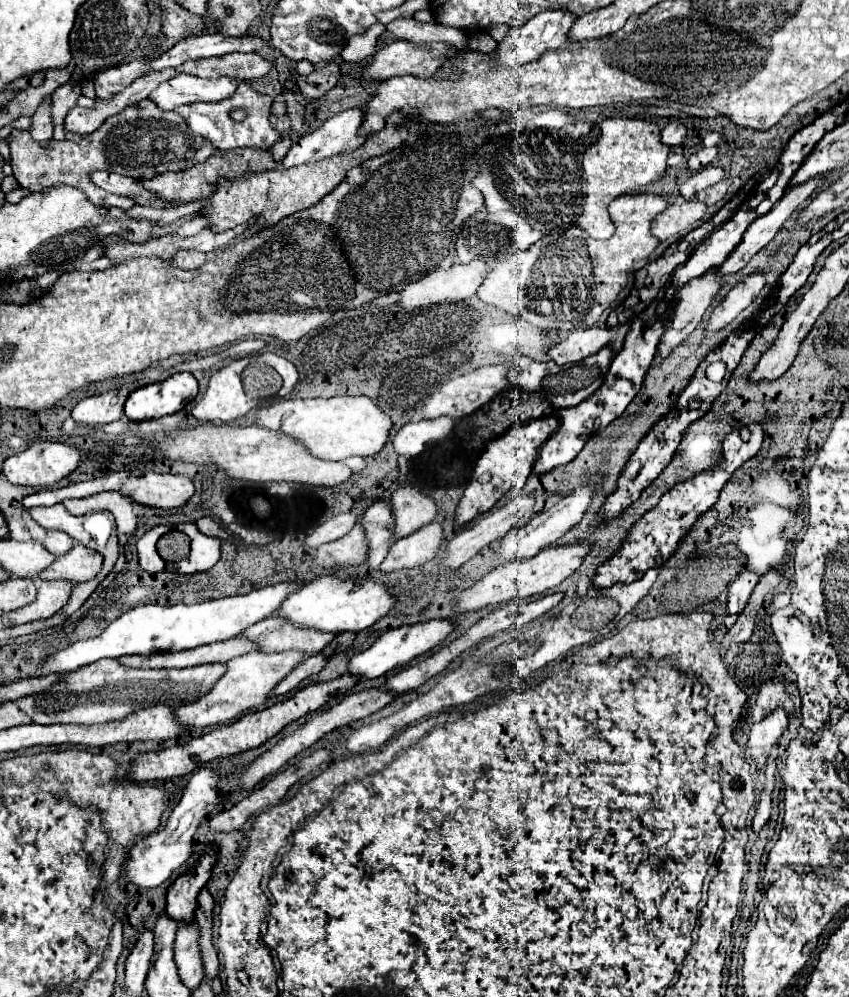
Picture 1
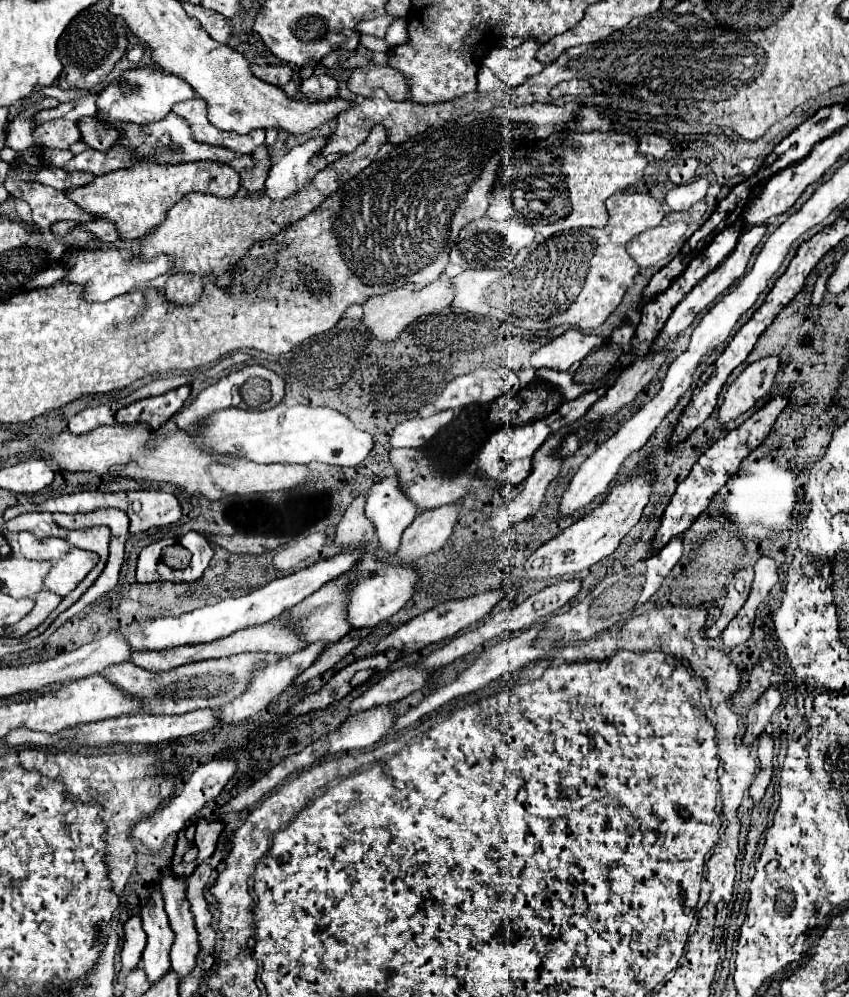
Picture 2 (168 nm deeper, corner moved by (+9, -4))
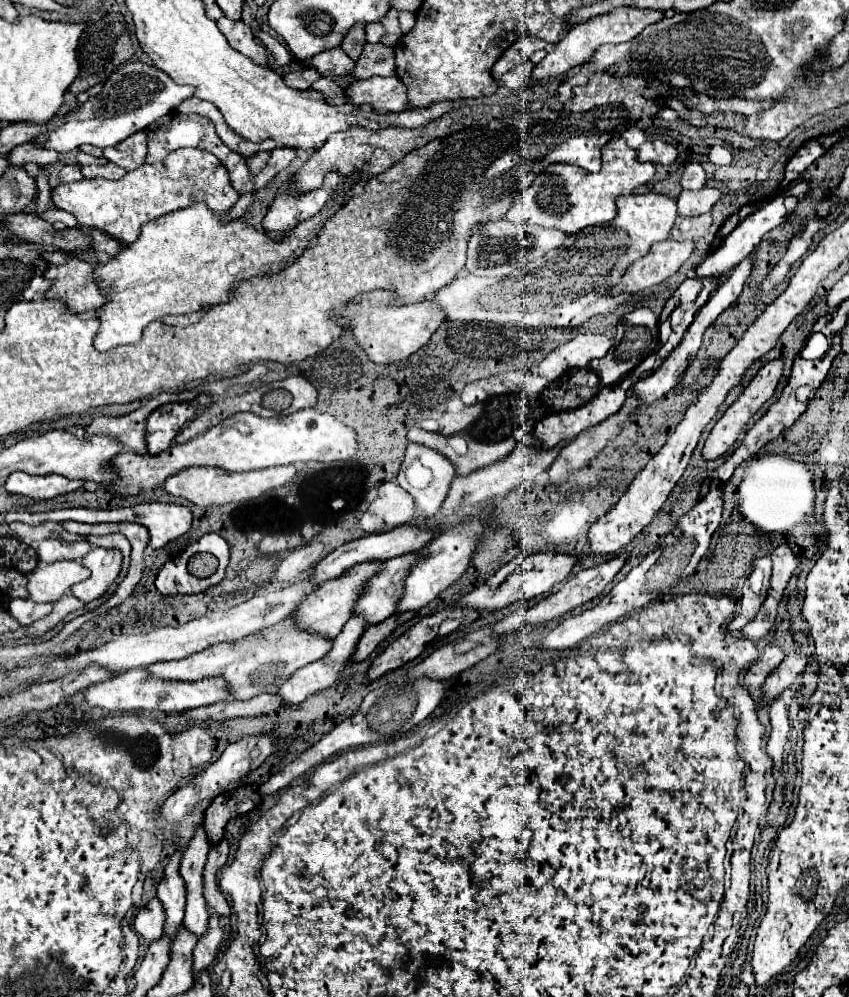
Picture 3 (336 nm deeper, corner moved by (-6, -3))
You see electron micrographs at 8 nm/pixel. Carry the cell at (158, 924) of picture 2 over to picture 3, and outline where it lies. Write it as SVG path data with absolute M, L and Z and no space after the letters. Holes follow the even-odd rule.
M182 850L174 852L170 862L164 868L164 878L158 884L158 898L166 910L166 932L170 938L176 936L178 926L184 918L184 904L186 904L186 886L178 872L182 858Z

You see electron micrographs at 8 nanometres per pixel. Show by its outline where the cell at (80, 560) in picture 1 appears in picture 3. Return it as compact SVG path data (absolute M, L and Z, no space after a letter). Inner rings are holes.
M92 548L82 558L82 564L92 572L92 576L80 584L74 584L72 594L82 602L92 602L100 598L118 578L122 568L122 552L118 548Z

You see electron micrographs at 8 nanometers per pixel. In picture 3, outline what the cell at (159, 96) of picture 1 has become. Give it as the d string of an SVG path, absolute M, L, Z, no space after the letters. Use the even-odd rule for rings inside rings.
M128 62L116 72L112 72L112 76L104 82L100 94L90 96L84 104L78 104L74 110L70 110L60 128L38 134L32 138L32 142L58 154L74 152L84 144L92 144L104 150L108 146L118 144L120 140L126 140L130 134L148 128L158 118L174 112L178 104L192 94L194 88L176 84L162 70L142 62Z

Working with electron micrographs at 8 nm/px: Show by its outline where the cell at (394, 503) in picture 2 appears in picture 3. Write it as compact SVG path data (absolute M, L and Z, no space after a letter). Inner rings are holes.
M408 442L406 458L398 472L398 484L408 494L412 494L412 498L416 500L418 516L432 518L440 510L454 476L456 476L456 468L452 466L450 460L446 460L444 454L440 454L434 448ZM414 462L418 462L418 464L414 466ZM404 474L422 474L420 484L428 484L428 486L414 488L414 486L410 486L412 482L408 482L408 478Z

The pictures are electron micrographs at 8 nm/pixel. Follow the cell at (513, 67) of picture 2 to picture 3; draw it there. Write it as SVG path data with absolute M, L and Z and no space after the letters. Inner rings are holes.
M526 62L526 64L522 64L518 68L512 68L506 74L502 74L500 76L500 84L506 86L508 90L516 90L520 86L530 84L530 72L532 72L532 64Z

